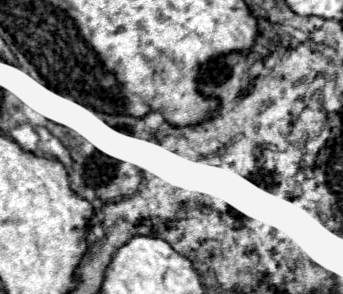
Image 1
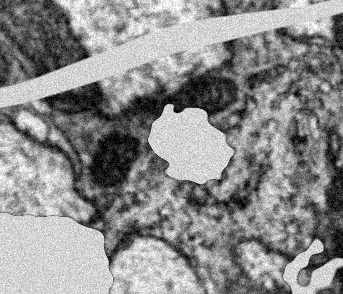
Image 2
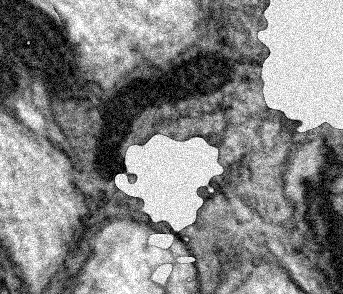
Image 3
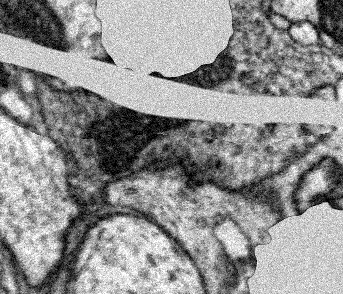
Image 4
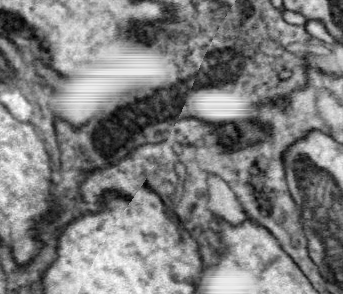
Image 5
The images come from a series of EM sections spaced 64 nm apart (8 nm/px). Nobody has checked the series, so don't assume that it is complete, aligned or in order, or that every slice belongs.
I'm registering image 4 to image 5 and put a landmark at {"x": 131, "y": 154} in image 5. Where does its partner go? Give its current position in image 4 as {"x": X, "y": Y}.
{"x": 141, "y": 160}

